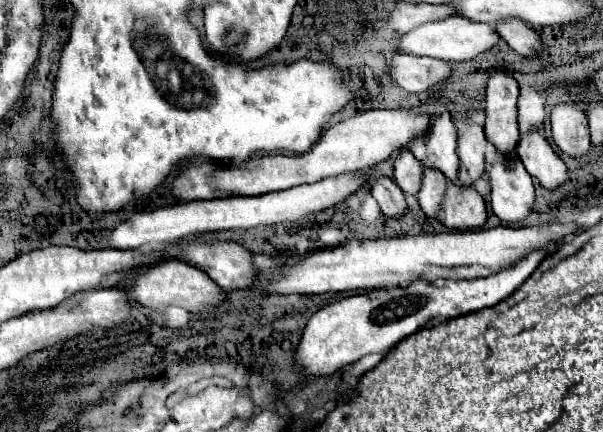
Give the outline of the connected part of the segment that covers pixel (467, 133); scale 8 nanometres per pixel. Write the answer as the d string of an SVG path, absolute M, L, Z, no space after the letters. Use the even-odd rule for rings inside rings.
M466 120L464 132L458 138L462 186L474 186L474 182L484 174L484 148L486 148L484 130L476 126L472 120Z

